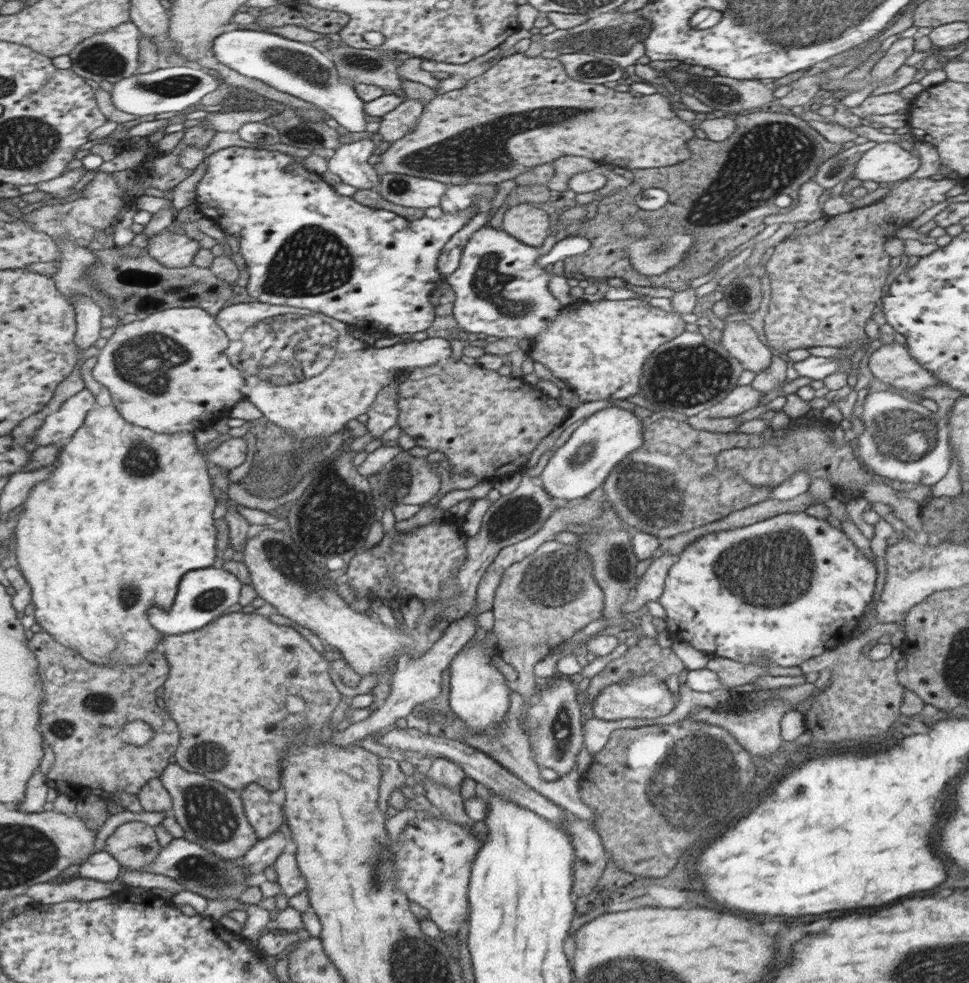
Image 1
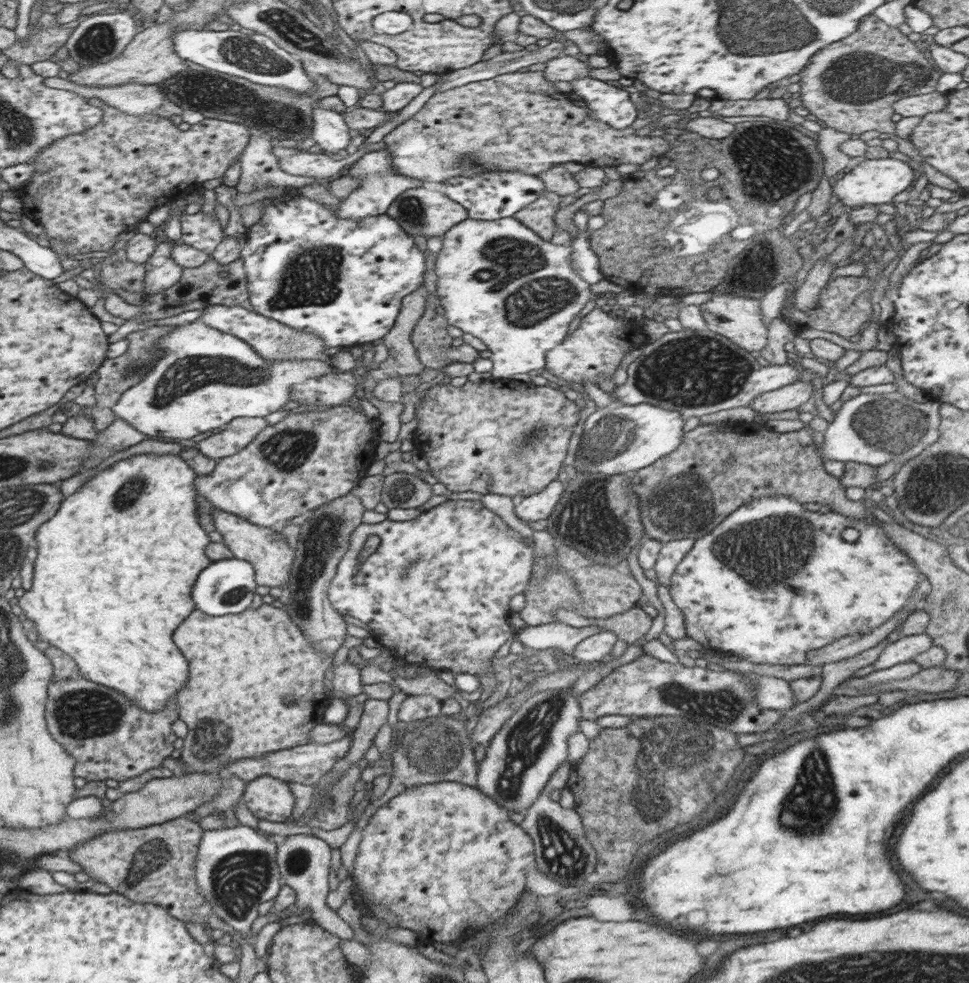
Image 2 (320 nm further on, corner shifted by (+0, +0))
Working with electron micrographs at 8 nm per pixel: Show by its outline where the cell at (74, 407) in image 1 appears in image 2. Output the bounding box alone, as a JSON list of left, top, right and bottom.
[112,320,333,439]

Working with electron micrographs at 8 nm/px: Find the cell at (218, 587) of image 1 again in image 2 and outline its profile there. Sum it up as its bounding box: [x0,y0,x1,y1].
[192,556,257,616]

